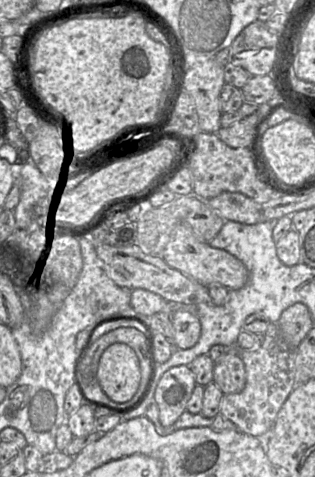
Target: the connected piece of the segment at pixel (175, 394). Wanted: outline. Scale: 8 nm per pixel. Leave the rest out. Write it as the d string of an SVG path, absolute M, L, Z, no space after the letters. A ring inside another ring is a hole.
M179 365L166 371L154 391L154 403L159 408L162 426L173 425L186 411L187 403L197 386L188 365Z

